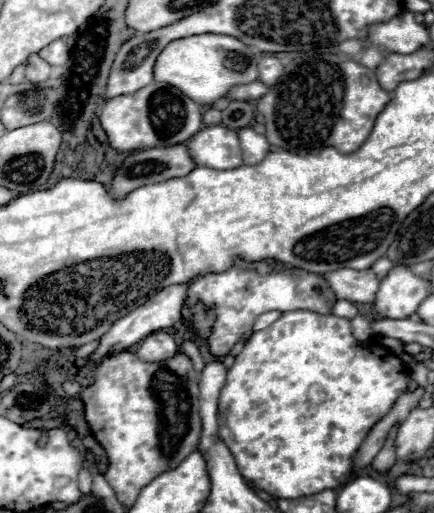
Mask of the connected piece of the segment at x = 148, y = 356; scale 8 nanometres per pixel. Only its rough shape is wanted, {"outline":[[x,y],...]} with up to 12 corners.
{"outline":[[154,332],[140,342],[144,362],[176,354],[176,342],[166,332]]}

